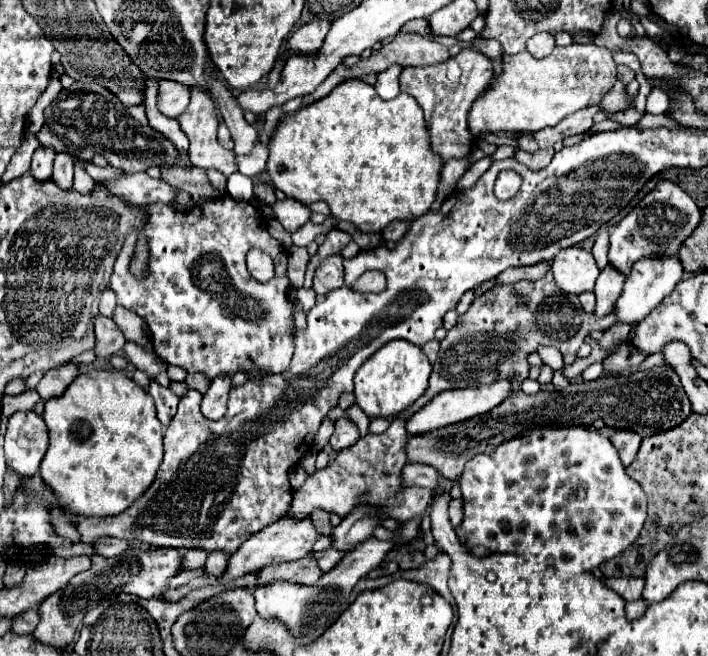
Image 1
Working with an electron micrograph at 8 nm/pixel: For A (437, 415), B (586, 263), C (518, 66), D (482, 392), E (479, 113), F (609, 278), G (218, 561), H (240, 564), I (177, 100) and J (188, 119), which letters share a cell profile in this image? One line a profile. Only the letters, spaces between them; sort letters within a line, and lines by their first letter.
A D
B
C E
F
G
H
I
J

